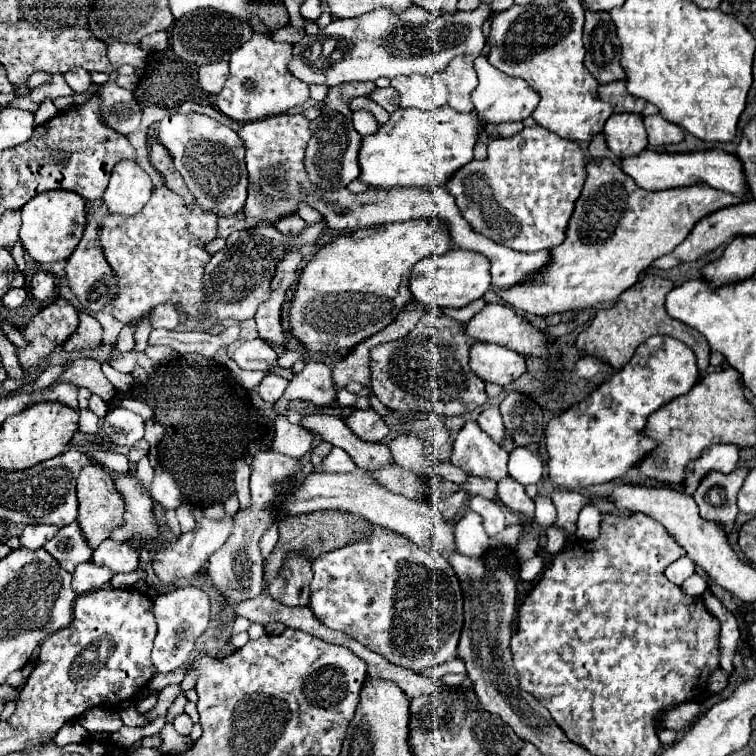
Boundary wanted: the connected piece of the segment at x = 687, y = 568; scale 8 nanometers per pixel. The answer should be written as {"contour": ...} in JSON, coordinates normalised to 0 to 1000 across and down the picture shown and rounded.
{"contour":[[[909,735],[898,738],[896,743],[890,743],[890,746],[885,746],[885,749],[880,751],[882,767],[888,767],[888,770],[896,772],[896,775],[901,775],[903,767],[911,765],[917,757],[919,757],[919,749],[917,749],[917,743],[914,743]]]}

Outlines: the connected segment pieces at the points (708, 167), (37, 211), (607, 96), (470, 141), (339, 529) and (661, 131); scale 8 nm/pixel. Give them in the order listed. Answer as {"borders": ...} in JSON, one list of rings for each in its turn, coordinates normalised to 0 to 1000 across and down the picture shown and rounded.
{"borders":[[[[853,198],[837,209],[821,209],[819,217],[821,217],[821,225],[829,233],[835,233],[845,249],[858,254],[901,249],[914,243],[938,243],[948,251],[956,251],[980,262],[983,262],[983,254],[988,254],[983,217],[978,214],[975,206],[962,204],[956,198],[933,198],[933,201],[911,201],[911,204],[874,204],[874,201]]],[[[65,251],[60,257],[52,257],[41,262],[28,275],[30,296],[28,296],[28,325],[33,333],[52,349],[57,347],[73,347],[86,344],[97,336],[102,328],[110,304],[112,304],[112,265],[107,259],[99,259],[99,254],[89,251]]],[[[808,108],[792,114],[792,130],[811,140],[811,148],[840,148],[848,151],[853,143],[853,132],[835,127],[827,116],[827,108]]],[[[597,140],[575,146],[528,143],[517,151],[512,164],[501,167],[499,177],[480,183],[475,198],[475,235],[493,249],[586,246],[602,225],[626,212],[623,201],[639,172],[642,164],[628,148],[612,151]]],[[[451,675],[414,677],[414,680],[401,680],[401,683],[380,683],[380,685],[369,688],[369,717],[366,717],[361,733],[356,735],[356,741],[351,743],[351,770],[361,767],[369,759],[369,754],[374,749],[374,738],[382,730],[398,730],[401,725],[406,725],[409,738],[419,738],[425,730],[435,730],[435,728],[451,725],[454,720],[480,714],[491,704],[493,704],[491,688],[480,688],[478,683],[470,683],[464,677],[451,677]]],[[[856,153],[853,156],[853,169],[858,177],[858,190],[861,193],[877,193],[877,190],[896,190],[906,183],[906,175],[901,167],[882,161],[877,153]]]]}

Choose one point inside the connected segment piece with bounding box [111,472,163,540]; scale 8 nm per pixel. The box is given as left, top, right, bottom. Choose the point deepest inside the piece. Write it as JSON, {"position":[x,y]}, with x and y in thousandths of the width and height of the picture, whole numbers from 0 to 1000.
{"position":[185,692]}

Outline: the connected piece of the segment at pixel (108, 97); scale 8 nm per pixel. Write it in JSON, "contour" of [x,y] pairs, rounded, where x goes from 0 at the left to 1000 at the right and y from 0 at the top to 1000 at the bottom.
{"contour":[[[144,106],[128,116],[128,127],[134,130],[134,159],[152,169],[157,177],[171,180],[187,164],[187,140],[179,132],[176,122],[155,114],[155,108]]]}

